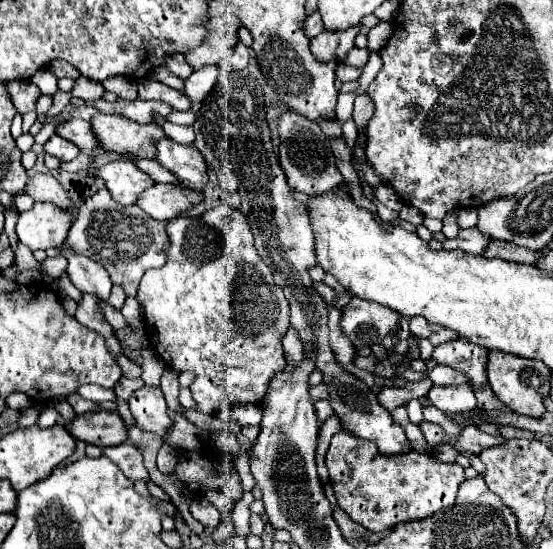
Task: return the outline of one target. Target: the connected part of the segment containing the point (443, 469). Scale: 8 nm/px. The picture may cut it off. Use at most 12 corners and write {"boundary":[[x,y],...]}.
{"boundary":[[340,430],[326,466],[338,506],[368,532],[456,500],[458,462],[384,456]]}

